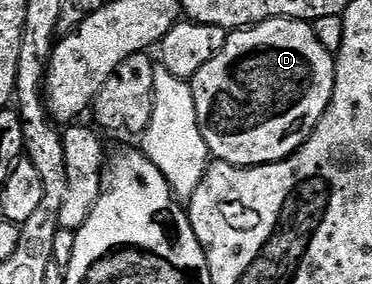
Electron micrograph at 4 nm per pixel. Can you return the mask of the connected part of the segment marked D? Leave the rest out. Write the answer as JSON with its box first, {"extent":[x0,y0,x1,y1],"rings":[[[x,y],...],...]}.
{"extent":[192,19,334,167],"rings":[[[265,19],[253,27],[229,32],[220,53],[192,80],[196,117],[211,156],[219,163],[259,167],[299,151],[328,109],[334,88],[334,61],[331,51],[316,41],[313,26],[300,19]]]}

